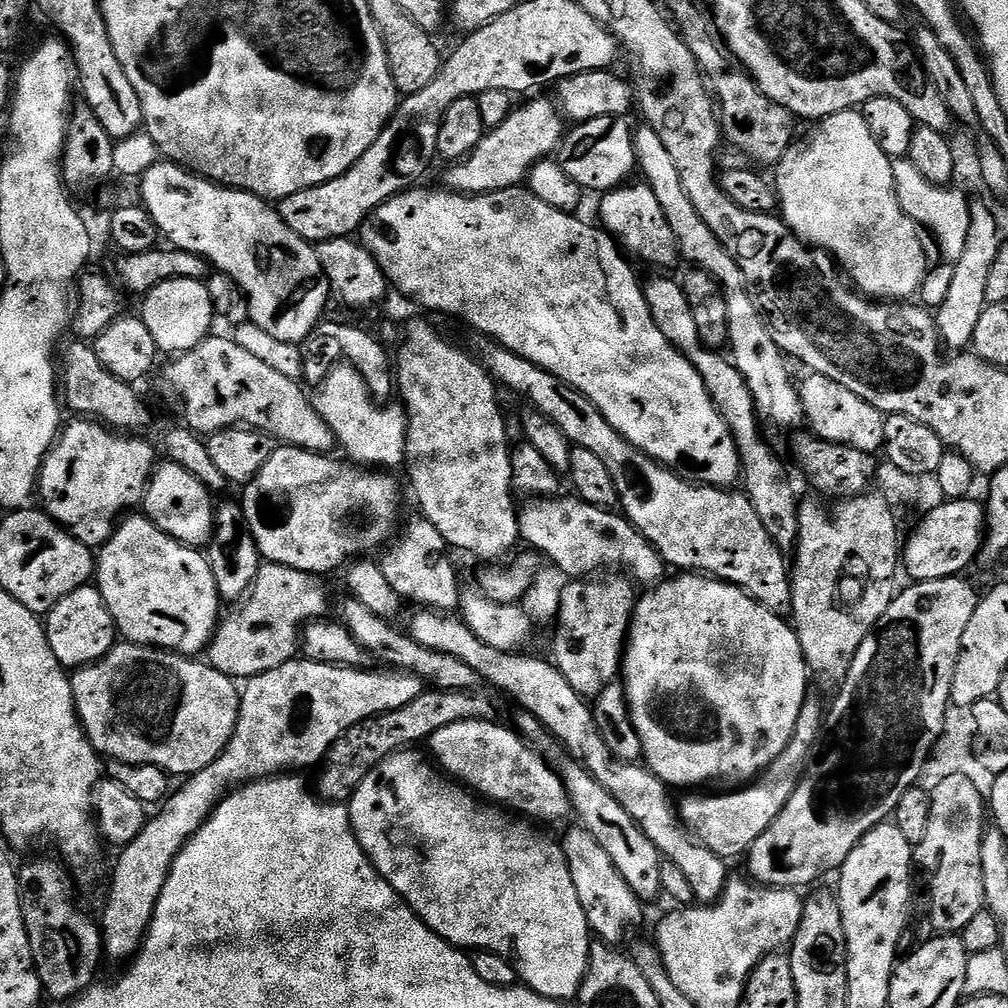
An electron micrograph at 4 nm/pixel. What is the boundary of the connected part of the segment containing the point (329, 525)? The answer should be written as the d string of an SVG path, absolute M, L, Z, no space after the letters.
M278 446L274 454L270 454L270 462L262 466L256 478L243 485L244 517L252 531L252 537L256 539L257 550L267 563L290 566L294 570L313 574L325 574L324 572L332 572L335 568L343 569L349 561L361 554L372 554L379 544L389 543L392 511L396 508L396 492L392 489L391 478L383 476L388 475L383 471L365 470L351 463L348 465L340 460L331 460L332 458L328 454L307 452L305 448Z

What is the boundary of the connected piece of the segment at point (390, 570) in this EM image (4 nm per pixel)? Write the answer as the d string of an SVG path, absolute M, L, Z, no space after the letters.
M423 518L410 521L408 529L401 534L400 541L394 544L387 549L389 552L384 557L379 557L378 563L382 574L386 574L386 582L394 586L401 601L413 600L420 604L416 606L423 606L428 610L452 610L455 604L457 607L461 603L460 580L456 577L456 568L452 565L451 558L448 557L448 543L430 521Z

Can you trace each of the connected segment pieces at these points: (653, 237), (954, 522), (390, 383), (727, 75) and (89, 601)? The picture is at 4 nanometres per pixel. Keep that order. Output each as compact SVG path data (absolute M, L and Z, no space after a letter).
M647 182L632 183L625 183L599 197L600 216L604 219L603 227L633 261L649 260L652 264L674 263L678 260L676 239L674 230L670 230L670 222L666 222L666 213L662 211L662 205Z
M972 499L949 500L923 517L925 520L921 522L920 529L916 532L916 574L914 570L914 576L917 581L959 576L971 560L975 561L979 557L980 546L986 531L986 508L981 501L979 504Z
M323 321L317 325L315 333L308 337L302 348L301 375L310 384L321 385L328 376L331 368L339 363L338 358L343 355L351 367L354 367L367 382L368 390L373 397L384 402L394 392L394 376L392 373L392 356L386 352L381 340L354 326L338 322Z
M744 70L724 72L721 76L714 77L712 82L710 80L710 84L718 101L720 111L718 119L727 143L733 149L744 151L757 165L758 163L779 165L789 155L788 147L792 144L792 123L794 123L792 113L785 112L783 108L765 97L756 81Z
M85 586L66 594L62 602L46 613L46 631L50 650L54 650L58 662L68 670L79 670L103 660L118 643L116 623L96 586Z

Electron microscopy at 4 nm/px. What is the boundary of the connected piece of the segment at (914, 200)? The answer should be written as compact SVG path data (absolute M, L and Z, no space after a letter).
M900 162L894 168L896 174L896 196L900 199L902 210L916 221L917 225L929 228L936 234L940 252L951 262L965 259L969 251L968 221L966 219L966 200L956 192L948 192L947 187L931 184L910 162Z

